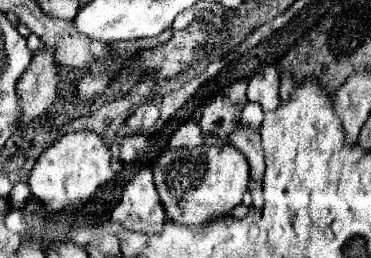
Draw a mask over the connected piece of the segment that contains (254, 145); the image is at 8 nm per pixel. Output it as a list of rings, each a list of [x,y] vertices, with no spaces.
[[[238,122],[238,128],[234,132],[230,132],[230,140],[232,146],[236,146],[250,164],[250,176],[262,180],[264,176],[264,152],[262,152],[262,140],[260,140],[260,132],[252,130],[252,128],[242,128],[242,124]]]

